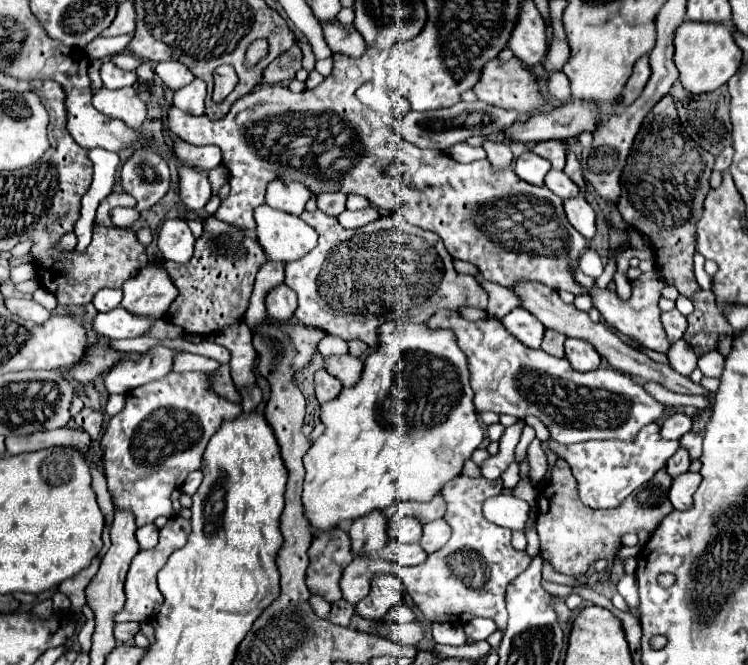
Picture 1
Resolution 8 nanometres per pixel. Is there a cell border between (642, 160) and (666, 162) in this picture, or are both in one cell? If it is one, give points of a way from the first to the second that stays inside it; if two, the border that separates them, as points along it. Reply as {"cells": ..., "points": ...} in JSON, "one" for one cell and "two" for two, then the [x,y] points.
{"cells":"one","points":[[653,165]]}

